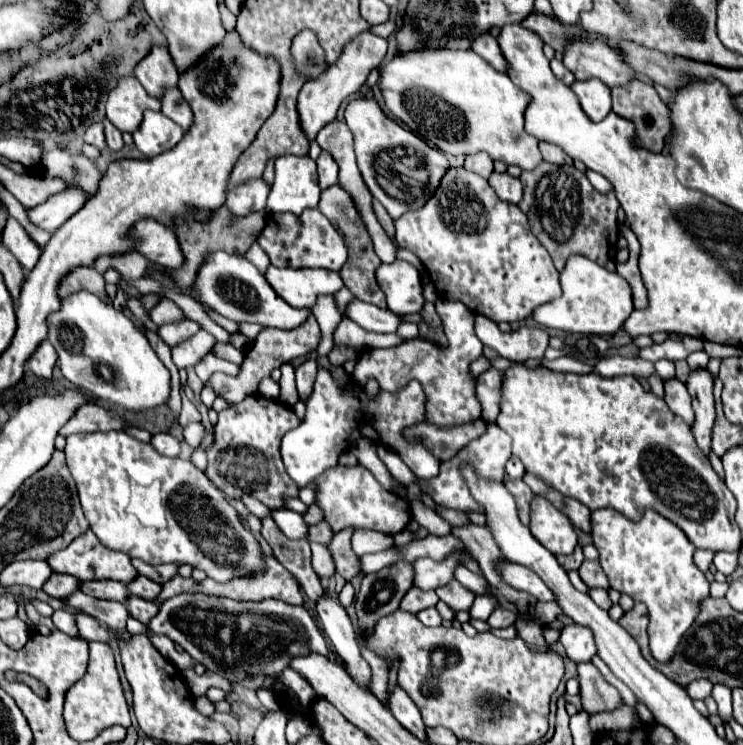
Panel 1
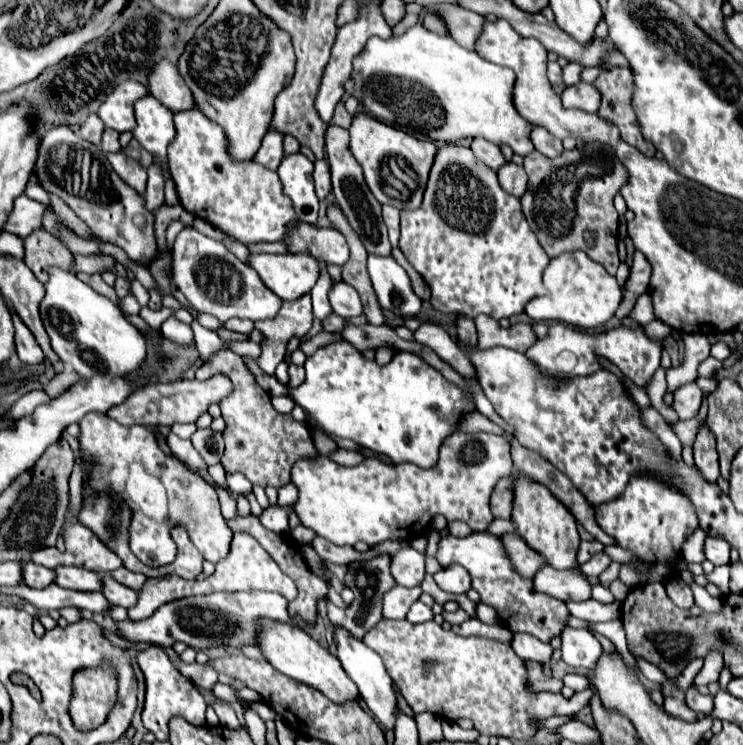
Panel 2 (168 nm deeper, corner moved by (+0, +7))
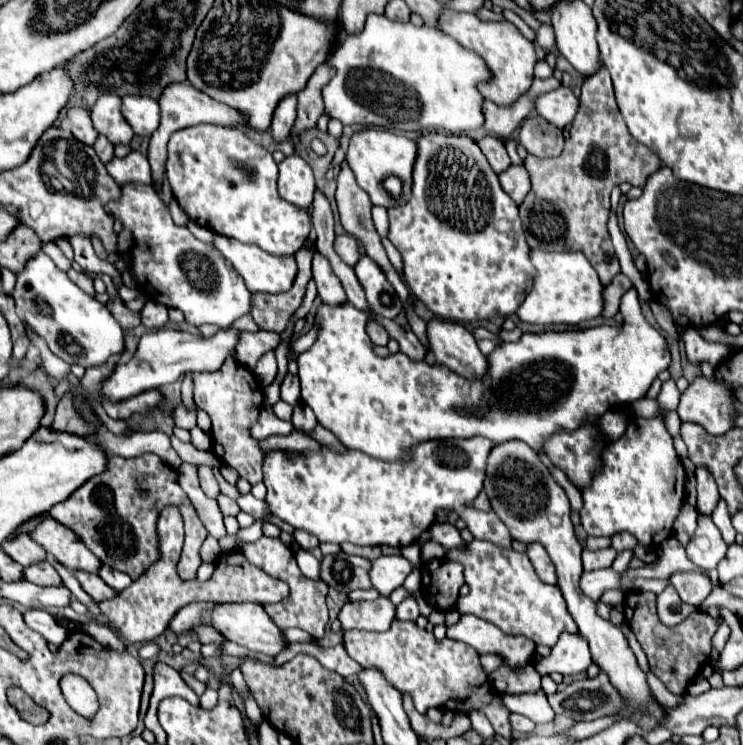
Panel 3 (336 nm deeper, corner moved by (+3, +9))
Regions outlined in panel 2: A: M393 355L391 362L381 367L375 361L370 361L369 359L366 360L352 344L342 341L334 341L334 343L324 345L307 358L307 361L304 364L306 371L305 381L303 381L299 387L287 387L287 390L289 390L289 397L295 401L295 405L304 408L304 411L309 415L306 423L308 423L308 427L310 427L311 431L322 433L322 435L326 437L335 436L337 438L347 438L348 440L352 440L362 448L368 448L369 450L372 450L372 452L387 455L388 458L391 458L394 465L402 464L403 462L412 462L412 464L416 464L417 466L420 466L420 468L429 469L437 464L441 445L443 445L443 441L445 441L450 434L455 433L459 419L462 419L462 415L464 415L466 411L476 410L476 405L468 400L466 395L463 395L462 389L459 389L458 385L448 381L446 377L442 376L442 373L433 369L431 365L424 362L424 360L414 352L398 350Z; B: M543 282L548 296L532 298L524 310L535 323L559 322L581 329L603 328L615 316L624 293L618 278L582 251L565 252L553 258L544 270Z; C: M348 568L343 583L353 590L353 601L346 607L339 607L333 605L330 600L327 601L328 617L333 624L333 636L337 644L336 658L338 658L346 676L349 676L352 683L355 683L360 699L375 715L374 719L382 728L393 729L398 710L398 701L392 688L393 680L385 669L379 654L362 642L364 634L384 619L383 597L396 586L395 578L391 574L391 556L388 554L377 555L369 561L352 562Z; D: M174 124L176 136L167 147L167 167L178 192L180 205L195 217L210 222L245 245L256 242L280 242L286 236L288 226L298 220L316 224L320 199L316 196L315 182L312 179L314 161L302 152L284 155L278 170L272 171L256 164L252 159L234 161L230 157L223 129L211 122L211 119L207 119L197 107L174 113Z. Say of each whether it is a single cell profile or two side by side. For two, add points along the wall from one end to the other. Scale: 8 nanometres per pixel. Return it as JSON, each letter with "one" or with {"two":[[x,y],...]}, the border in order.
{"A":"one","B":"one","C":{"two":[[333,625],[344,627],[354,637],[361,640]]},"D":{"two":[[276,171],[281,184],[281,191],[291,202],[294,214],[298,219]]}}

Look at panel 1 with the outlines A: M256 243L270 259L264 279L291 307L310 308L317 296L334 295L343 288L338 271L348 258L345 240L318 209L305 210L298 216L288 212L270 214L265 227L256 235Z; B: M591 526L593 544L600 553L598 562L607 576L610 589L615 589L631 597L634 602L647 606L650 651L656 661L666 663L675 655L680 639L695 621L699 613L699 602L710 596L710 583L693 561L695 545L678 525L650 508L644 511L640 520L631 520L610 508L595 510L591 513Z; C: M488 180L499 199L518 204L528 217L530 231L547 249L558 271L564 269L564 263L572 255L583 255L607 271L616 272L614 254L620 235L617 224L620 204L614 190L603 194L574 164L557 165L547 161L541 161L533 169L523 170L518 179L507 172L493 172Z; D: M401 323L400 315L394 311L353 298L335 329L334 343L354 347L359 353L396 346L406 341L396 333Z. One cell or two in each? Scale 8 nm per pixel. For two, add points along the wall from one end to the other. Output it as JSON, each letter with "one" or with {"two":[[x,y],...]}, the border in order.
{"A":{"two":[[270,264],[281,267],[319,267],[337,272]]},"B":"one","C":{"two":[[519,178],[523,192],[518,204]]},"D":{"two":[[344,318],[348,318],[362,328],[372,332],[395,333]]}}

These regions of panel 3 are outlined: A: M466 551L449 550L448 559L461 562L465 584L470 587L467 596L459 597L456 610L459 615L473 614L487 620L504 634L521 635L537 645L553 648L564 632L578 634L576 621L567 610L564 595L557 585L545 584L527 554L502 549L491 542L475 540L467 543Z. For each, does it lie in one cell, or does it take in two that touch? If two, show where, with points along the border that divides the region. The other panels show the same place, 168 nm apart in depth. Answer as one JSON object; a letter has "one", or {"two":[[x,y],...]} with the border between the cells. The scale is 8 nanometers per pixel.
{"A":"one"}

